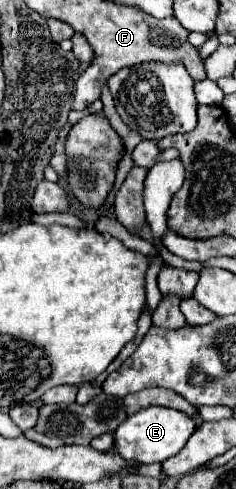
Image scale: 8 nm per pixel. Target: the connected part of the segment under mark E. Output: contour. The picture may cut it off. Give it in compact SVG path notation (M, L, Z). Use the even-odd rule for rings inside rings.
M148 407L130 415L114 433L114 451L124 459L136 459L136 463L162 463L176 455L196 429L196 421L182 411L166 407Z

